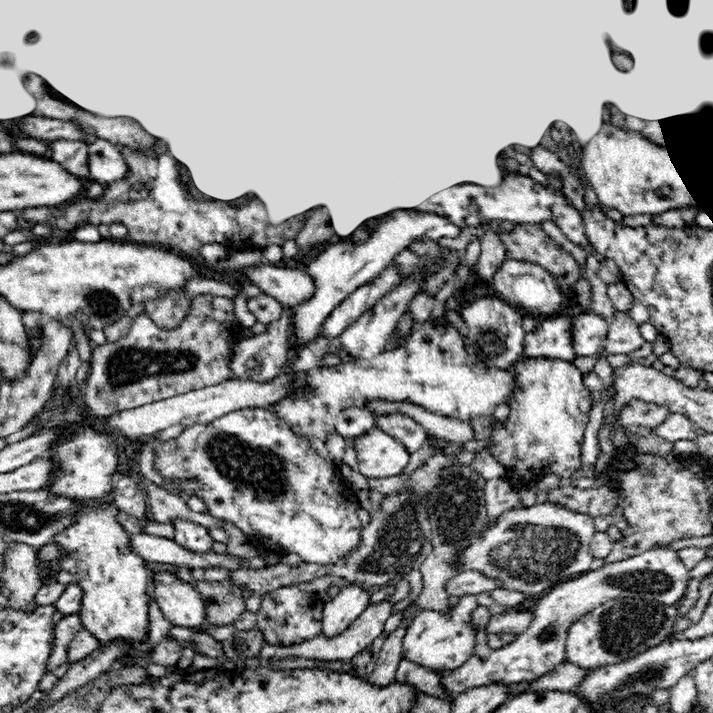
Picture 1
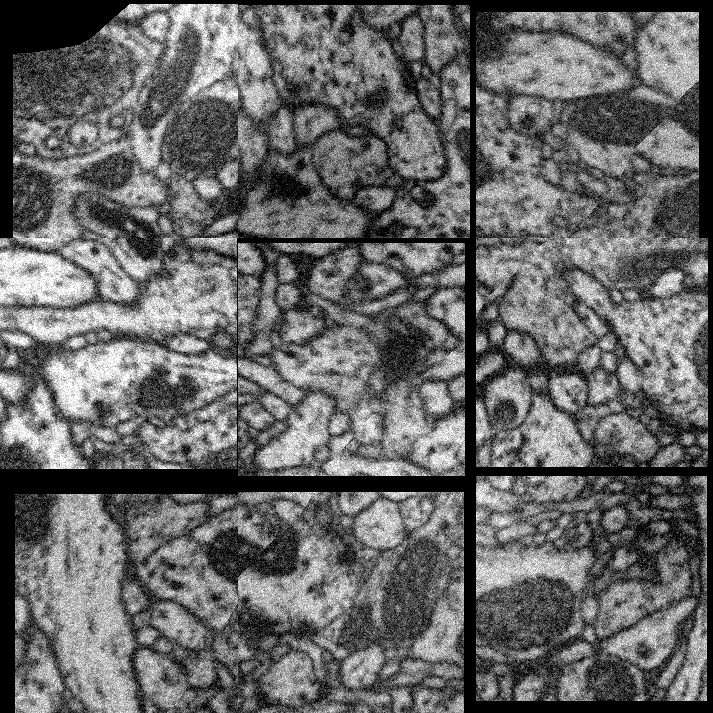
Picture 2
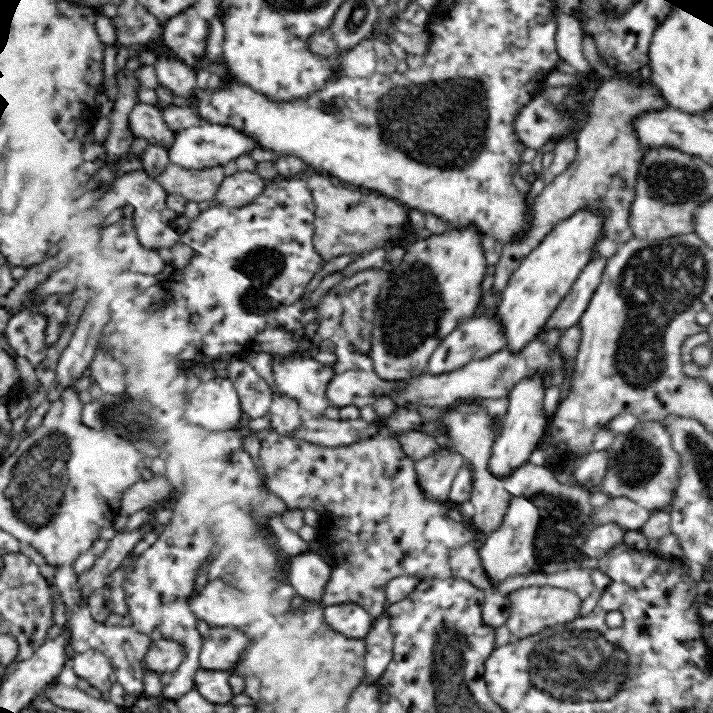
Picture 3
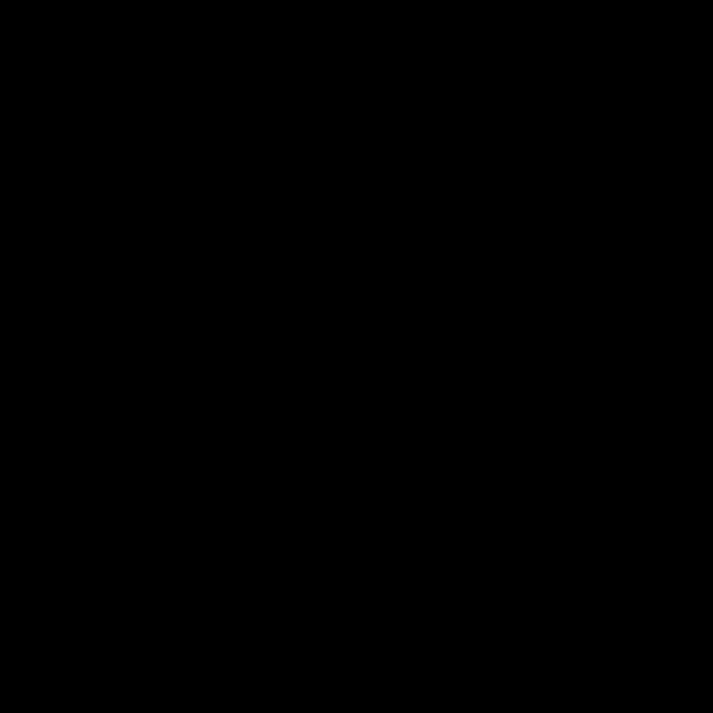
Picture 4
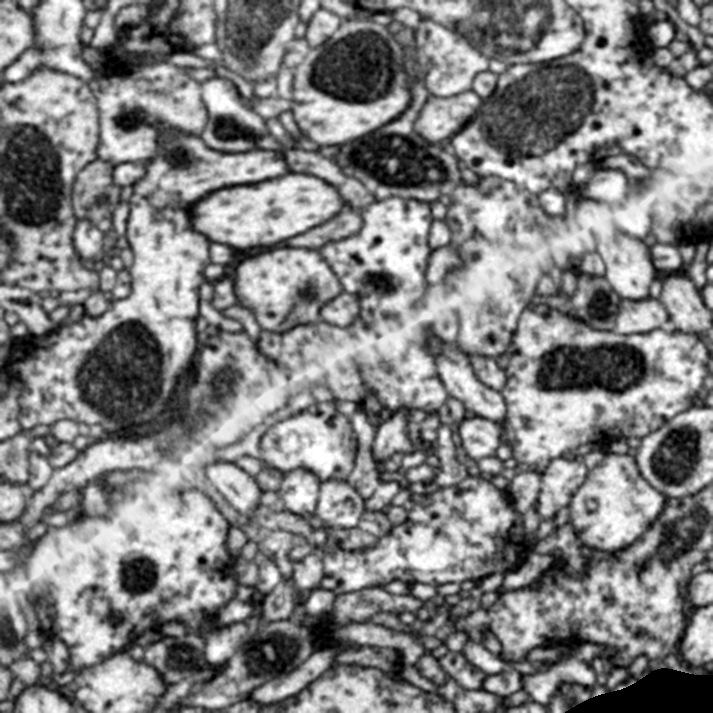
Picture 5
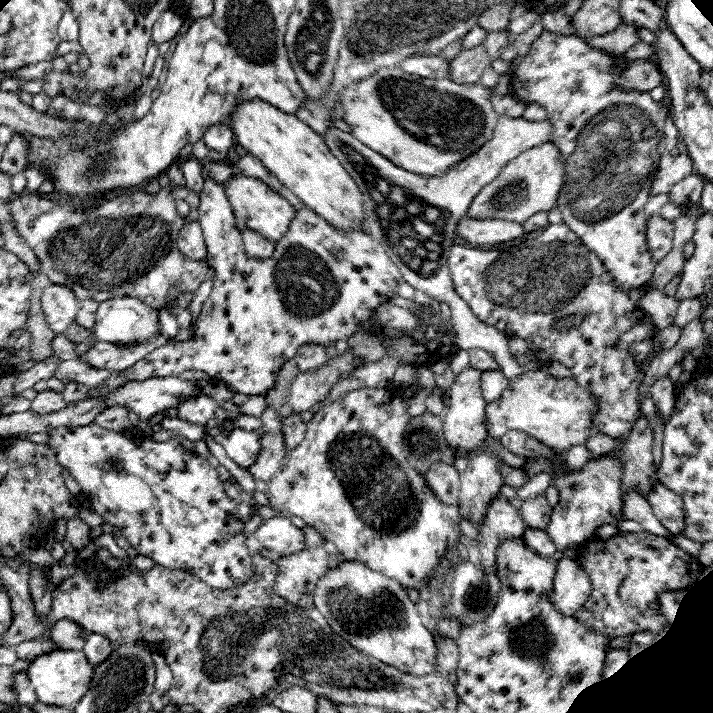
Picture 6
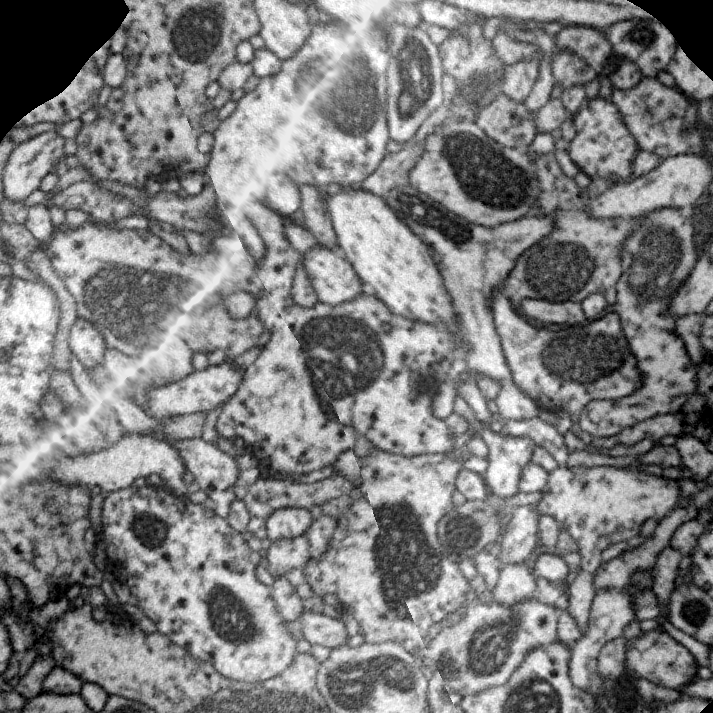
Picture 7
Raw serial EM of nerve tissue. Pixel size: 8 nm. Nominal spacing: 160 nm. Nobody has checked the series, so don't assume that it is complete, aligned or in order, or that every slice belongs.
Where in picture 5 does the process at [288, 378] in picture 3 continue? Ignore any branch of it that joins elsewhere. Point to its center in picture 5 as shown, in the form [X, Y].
[391, 438]

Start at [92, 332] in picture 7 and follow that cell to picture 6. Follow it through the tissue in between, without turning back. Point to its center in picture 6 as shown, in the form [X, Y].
[60, 304]

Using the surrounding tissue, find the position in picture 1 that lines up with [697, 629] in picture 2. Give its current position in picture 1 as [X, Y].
[710, 559]

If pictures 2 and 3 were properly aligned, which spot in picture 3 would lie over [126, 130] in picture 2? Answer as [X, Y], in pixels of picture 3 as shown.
[677, 395]

